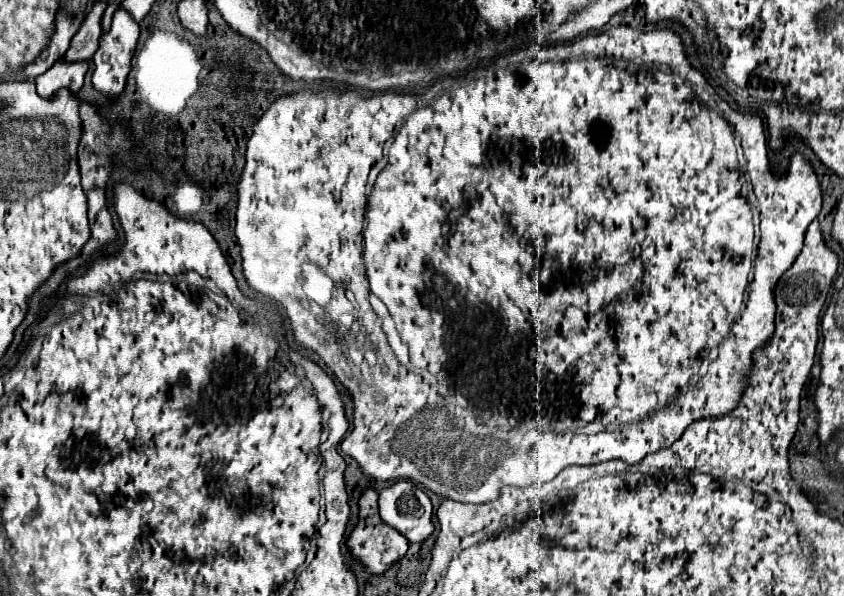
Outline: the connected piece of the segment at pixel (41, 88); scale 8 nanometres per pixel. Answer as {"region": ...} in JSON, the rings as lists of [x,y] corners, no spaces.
{"region":[[[58,61],[52,69],[48,69],[44,75],[36,77],[36,93],[40,97],[50,99],[58,89],[66,87],[72,93],[78,93],[78,89],[84,83],[84,75],[88,71],[88,63],[66,63],[66,61]]]}

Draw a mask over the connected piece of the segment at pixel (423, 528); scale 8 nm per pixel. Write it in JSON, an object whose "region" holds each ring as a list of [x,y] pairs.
{"region":[[[396,481],[380,491],[380,517],[396,527],[410,543],[424,541],[432,531],[432,503],[412,481]]]}

